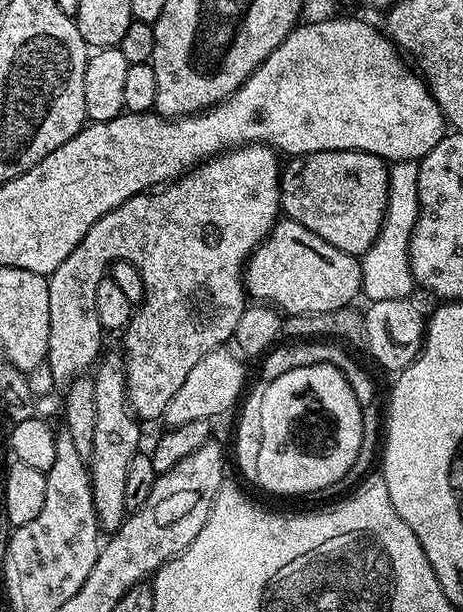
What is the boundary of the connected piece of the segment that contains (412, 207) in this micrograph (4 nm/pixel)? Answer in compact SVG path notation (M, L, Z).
M396 162L390 167L387 175L387 207L383 213L383 223L379 229L377 240L361 255L363 267L362 297L368 303L377 300L397 300L405 298L416 289L415 277L409 264L409 240L419 215L417 200L418 162Z

